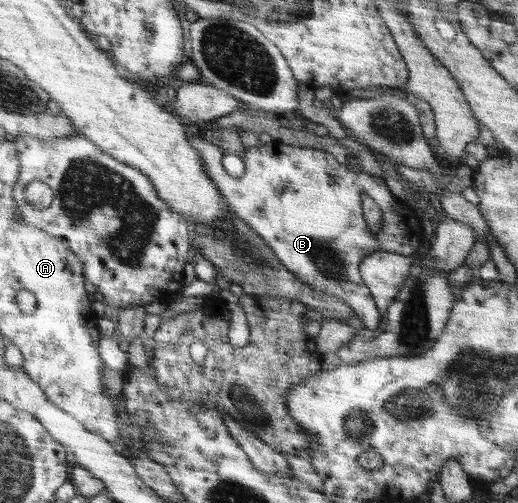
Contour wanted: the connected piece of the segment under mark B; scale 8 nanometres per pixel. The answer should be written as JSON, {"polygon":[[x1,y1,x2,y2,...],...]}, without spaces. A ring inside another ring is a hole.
{"polygon":[[199,135,193,136,190,143,202,154,204,168,226,199,229,210,280,255,280,261,288,271,316,291,343,299,366,329,378,327,380,313,359,271,360,262,379,251,410,256,416,253,425,237,415,211,392,193,382,178,354,173,323,149,293,146,277,139,249,147,242,154,244,175,230,177,222,166,225,153,220,146],[330,176,334,176,336,182,331,181],[362,195,373,199,384,213,382,229,378,233,372,233,366,225]]}

